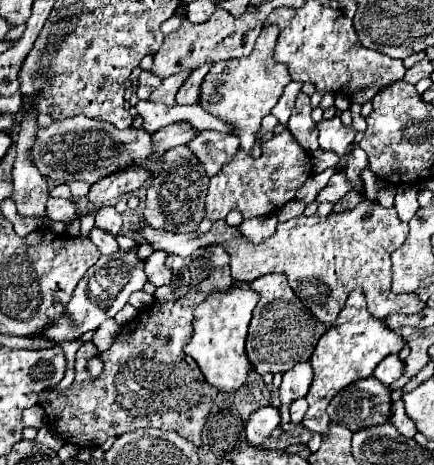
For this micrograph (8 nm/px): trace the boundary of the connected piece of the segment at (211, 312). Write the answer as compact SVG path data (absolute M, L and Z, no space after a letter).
M230 286L226 292L210 292L208 298L194 310L194 336L184 348L188 356L196 360L206 380L226 392L234 392L246 382L248 370L252 368L244 352L244 342L248 334L248 324L252 310L258 304L260 294L250 286Z

